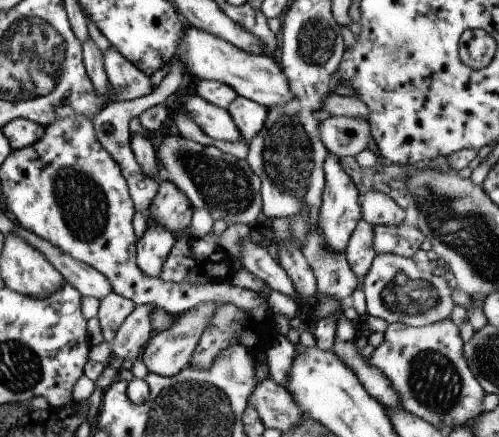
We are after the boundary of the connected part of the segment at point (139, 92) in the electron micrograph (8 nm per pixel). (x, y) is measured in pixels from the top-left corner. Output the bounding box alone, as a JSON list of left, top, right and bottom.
[103,47,155,102]

